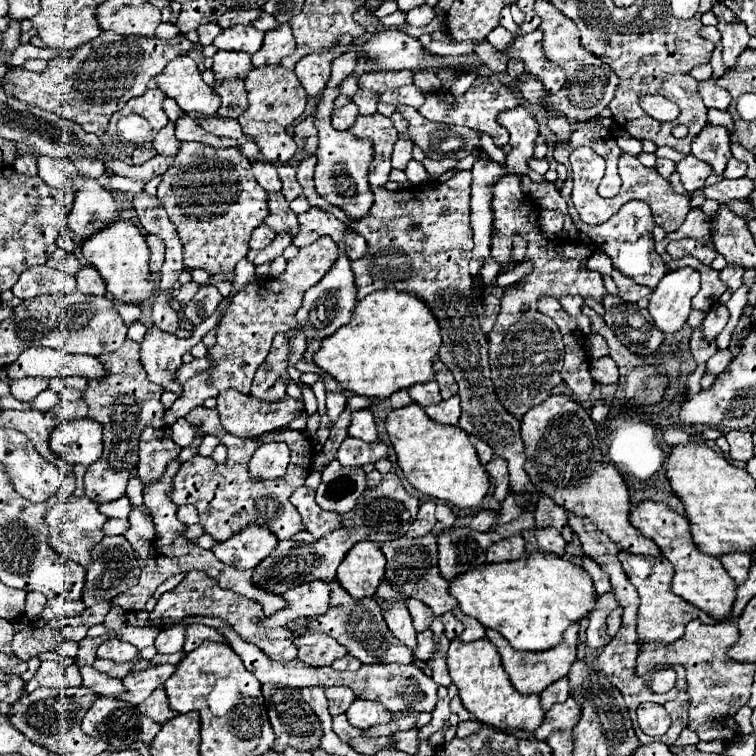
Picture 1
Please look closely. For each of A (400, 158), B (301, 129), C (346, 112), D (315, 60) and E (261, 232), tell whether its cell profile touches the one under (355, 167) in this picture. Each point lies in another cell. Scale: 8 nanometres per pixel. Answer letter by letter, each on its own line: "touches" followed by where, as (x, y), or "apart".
A: apart
B: touches (314, 121)
C: touches (331, 123)
D: touches (329, 75)
E: apart

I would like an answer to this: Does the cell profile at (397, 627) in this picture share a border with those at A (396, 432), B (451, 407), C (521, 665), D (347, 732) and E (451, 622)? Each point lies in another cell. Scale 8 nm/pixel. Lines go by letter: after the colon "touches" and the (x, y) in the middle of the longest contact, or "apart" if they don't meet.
A: apart
B: apart
C: apart
D: apart
E: apart

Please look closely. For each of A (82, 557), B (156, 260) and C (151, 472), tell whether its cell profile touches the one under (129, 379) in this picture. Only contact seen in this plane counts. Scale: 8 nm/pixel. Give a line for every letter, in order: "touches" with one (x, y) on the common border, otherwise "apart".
A: touches (91, 499)
B: apart
C: touches (139, 437)

